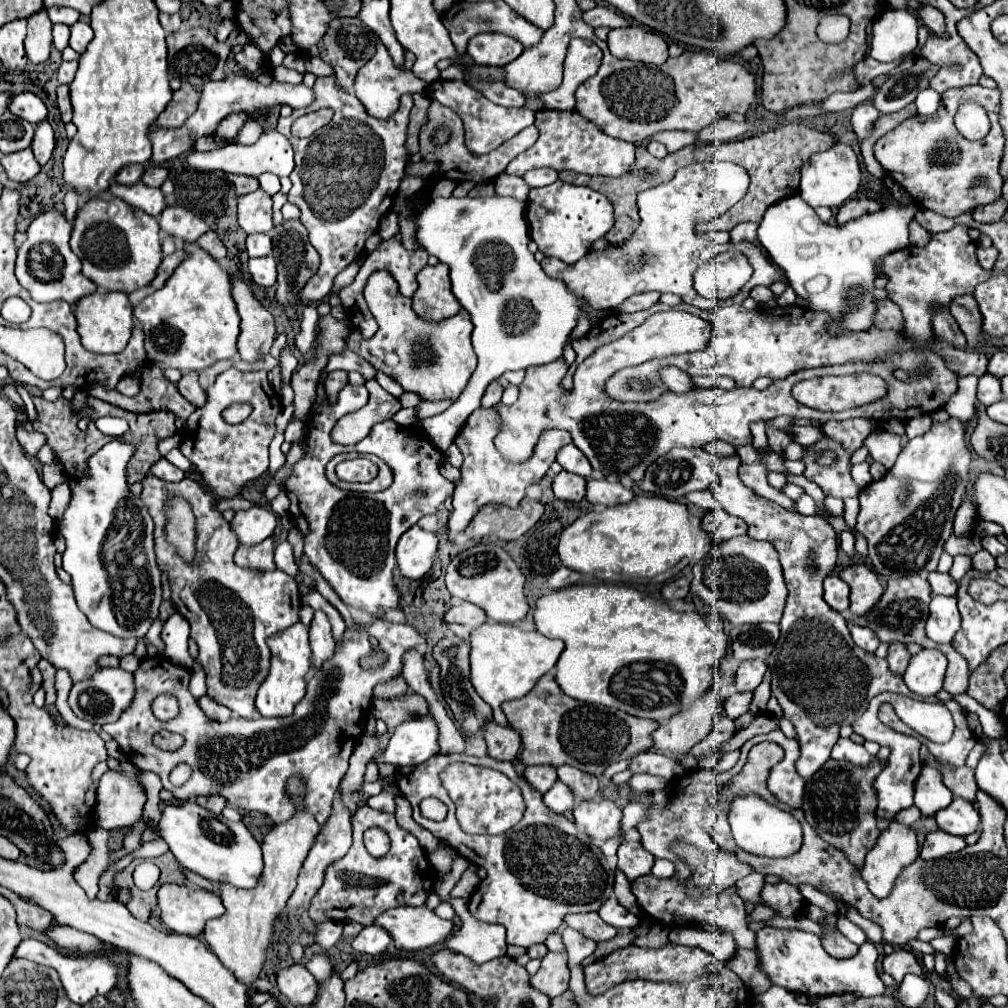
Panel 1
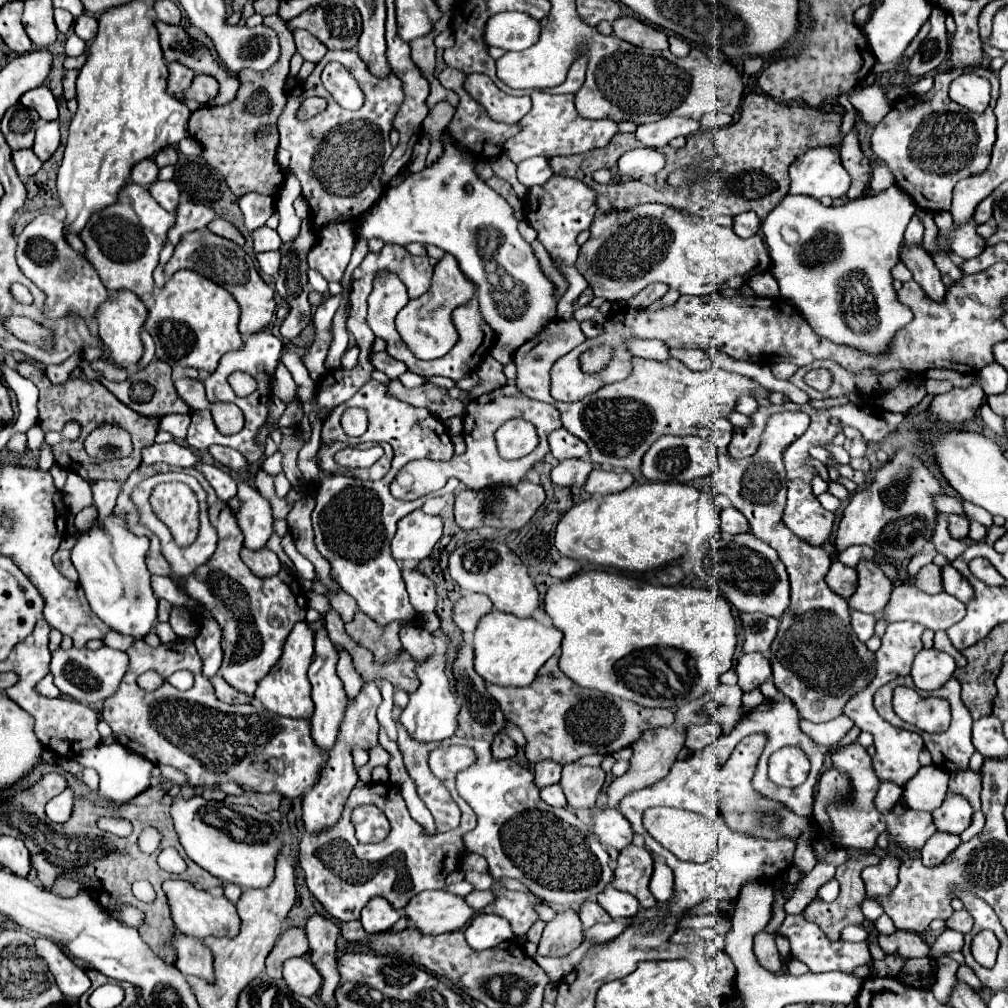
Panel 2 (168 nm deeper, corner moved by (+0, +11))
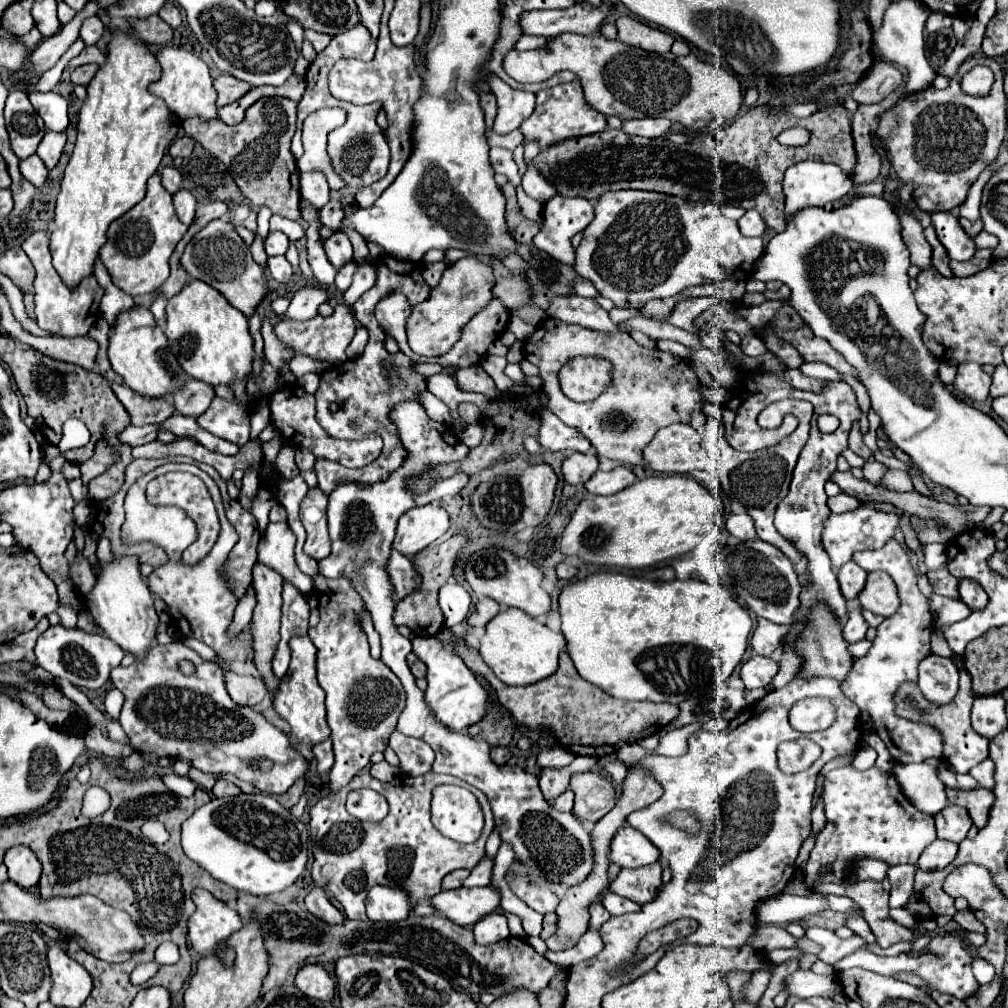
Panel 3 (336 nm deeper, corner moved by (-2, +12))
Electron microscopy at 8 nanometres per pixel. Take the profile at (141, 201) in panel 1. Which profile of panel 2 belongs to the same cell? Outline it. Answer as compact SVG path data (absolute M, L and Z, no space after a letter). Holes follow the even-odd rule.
M154 182L154 186L146 186L146 190L150 190L150 196L154 196L154 200L158 204L164 206L164 210L172 212L178 206L178 186L174 182Z

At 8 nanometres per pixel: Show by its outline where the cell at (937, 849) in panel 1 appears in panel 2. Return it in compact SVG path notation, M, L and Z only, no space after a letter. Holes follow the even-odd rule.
M940 830L934 832L926 840L926 844L922 846L922 850L920 850L922 852L922 862L926 866L938 866L938 864L942 864L944 858L946 858L946 854L954 852L960 842L962 840L960 840L958 834L944 834Z

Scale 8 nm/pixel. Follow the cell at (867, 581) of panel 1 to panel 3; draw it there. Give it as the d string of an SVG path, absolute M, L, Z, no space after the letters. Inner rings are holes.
M882 571L868 573L866 587L858 595L858 599L864 609L868 609L876 615L882 615L882 617L894 615L900 607L900 597L898 597L896 585L894 585L892 577Z

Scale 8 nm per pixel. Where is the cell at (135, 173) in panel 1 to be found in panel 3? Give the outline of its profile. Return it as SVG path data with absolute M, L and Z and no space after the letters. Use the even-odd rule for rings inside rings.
M164 167L160 169L160 175L162 175L162 181L164 181L164 187L170 191L170 193L178 193L182 189L182 175L176 167Z

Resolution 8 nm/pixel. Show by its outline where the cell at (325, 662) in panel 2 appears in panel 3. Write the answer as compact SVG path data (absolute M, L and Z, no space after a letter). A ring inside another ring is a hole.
M326 739L320 745L314 745L314 757L318 763L318 773L328 773L328 769L332 769L334 765L334 753L332 753L332 739Z

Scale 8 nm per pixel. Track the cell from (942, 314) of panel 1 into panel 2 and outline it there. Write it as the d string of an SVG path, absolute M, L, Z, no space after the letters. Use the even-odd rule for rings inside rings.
M920 244L904 246L902 248L902 262L912 272L918 286L922 286L922 290L926 290L928 298L934 298L934 302L940 302L946 296L946 286L940 280L934 260Z

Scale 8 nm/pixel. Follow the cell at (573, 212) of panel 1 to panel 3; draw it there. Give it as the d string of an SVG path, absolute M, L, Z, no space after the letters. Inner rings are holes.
M556 195L544 205L544 227L534 237L534 245L554 259L574 265L570 239L588 227L594 219L594 205L584 197Z

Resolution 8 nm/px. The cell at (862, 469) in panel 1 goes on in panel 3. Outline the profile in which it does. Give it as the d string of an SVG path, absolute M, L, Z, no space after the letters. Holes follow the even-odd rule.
M870 459L870 461L866 461L866 465L864 465L862 471L864 471L866 481L870 481L870 483L874 483L874 485L880 485L880 483L882 483L882 477L884 477L884 473L886 473L886 467L884 467L882 463Z

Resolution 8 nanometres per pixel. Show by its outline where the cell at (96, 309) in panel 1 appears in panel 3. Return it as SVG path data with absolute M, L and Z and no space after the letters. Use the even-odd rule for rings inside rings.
M132 307L118 315L114 323L114 331L110 335L108 357L112 369L124 379L124 383L132 391L136 391L142 397L150 397L150 399L166 397L176 389L182 389L188 379L188 375L180 369L180 363L168 349L168 339L164 337L164 331L156 325L150 309L146 307Z

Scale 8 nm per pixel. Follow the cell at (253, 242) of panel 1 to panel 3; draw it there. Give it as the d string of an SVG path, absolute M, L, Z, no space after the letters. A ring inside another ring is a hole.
M270 233L268 239L264 241L268 255L284 255L288 251L288 245L290 245L290 239L284 233Z

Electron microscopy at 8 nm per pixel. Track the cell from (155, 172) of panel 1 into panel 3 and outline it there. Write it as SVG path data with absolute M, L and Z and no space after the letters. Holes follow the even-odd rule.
M184 135L184 137L178 137L172 141L170 145L170 155L172 157L188 157L194 149L194 143L192 143L192 137Z

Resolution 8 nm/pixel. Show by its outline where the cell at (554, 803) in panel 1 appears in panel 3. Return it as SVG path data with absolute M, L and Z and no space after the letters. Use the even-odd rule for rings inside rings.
M568 789L566 793L562 793L556 801L554 801L554 809L556 811L572 811L574 807L574 793Z

